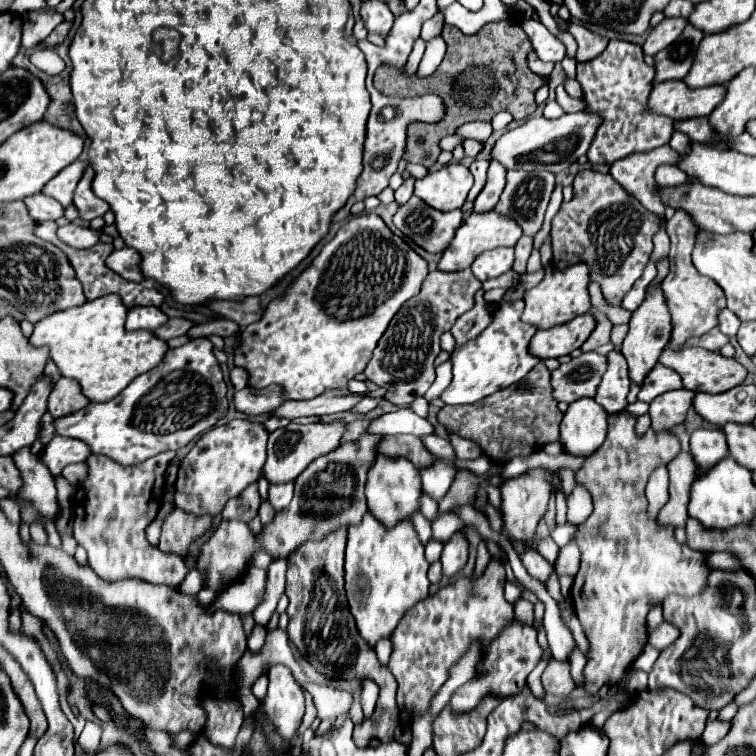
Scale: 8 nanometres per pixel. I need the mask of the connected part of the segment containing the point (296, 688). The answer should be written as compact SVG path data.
M275 664L269 670L269 690L263 700L263 710L277 732L285 740L291 740L305 712L305 694L291 670L283 664Z

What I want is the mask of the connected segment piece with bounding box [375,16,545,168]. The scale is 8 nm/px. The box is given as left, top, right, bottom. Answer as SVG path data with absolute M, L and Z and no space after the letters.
M515 16L515 20L501 20L485 24L477 34L467 36L455 26L443 28L443 38L447 42L447 56L439 64L439 68L427 76L421 78L421 82L409 82L409 76L405 76L405 66L391 68L391 66L379 66L375 72L375 88L387 96L417 96L425 92L435 92L443 96L447 112L445 118L439 124L413 124L409 128L407 136L407 150L405 160L413 164L423 164L431 168L437 162L437 156L441 154L439 140L455 134L459 126L465 122L475 120L491 120L497 112L507 110L513 114L515 120L529 118L535 110L535 90L545 84L545 80L537 74L533 74L527 66L527 52L531 52L531 40L527 40L527 34L523 28L519 28L521 20Z

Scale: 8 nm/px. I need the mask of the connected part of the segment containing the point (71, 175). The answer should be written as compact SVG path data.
M75 160L73 164L69 164L67 168L63 168L55 178L51 178L45 186L43 186L43 194L55 198L63 208L67 208L73 202L73 190L85 170L87 162Z

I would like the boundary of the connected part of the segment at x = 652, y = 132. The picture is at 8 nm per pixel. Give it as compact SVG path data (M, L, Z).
M617 38L609 40L607 48L591 62L577 64L577 80L583 86L587 102L585 110L599 112L605 120L587 152L591 164L611 164L633 152L647 152L669 142L673 134L673 120L667 120L667 116L659 116L647 108L653 78L655 70L645 64L641 46Z

